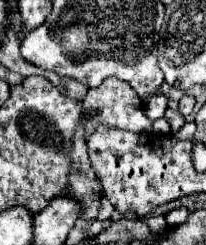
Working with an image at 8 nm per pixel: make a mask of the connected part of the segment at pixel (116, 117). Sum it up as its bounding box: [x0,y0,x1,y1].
[81,78,153,140]

